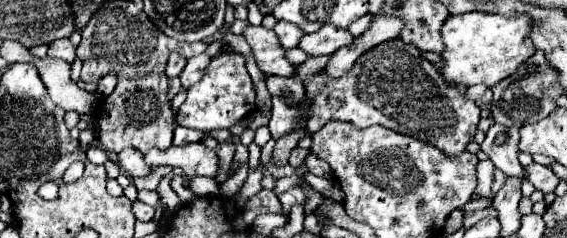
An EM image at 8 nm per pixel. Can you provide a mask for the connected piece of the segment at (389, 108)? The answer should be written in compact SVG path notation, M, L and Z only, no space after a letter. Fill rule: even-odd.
M398 37L368 49L362 57L356 59L352 69L338 79L330 77L326 69L304 77L306 97L310 99L310 117L306 123L308 135L320 131L328 121L348 121L358 129L382 125L396 133L426 141L448 155L462 153L474 139L476 125L480 121L480 107L466 99L458 87L448 85L442 73L420 55L422 51L418 51L414 43L404 43ZM404 85L410 85L410 97L394 103L392 93L396 87ZM408 99L410 103L404 103Z

